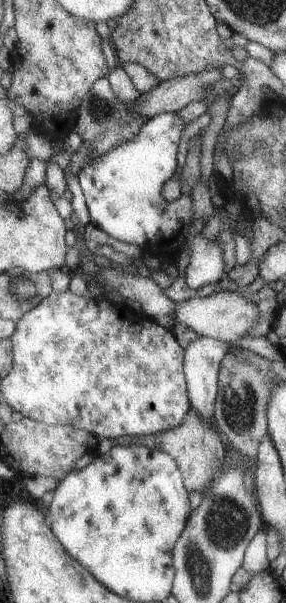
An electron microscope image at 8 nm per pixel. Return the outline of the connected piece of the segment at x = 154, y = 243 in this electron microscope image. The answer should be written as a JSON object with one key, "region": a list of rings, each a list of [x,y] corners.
{"region":[[[162,113],[149,118],[140,127],[140,130],[126,142],[119,143],[111,150],[93,157],[77,174],[81,189],[86,199],[90,215],[90,226],[102,229],[107,235],[111,235],[123,243],[139,245],[142,253],[145,249],[163,249],[167,245],[175,243],[175,249],[169,253],[182,251],[185,234],[190,232],[191,223],[194,219],[193,198],[189,194],[183,194],[171,203],[163,201],[163,185],[173,177],[177,165],[177,147],[181,139],[181,131],[185,123],[177,113]]]}

